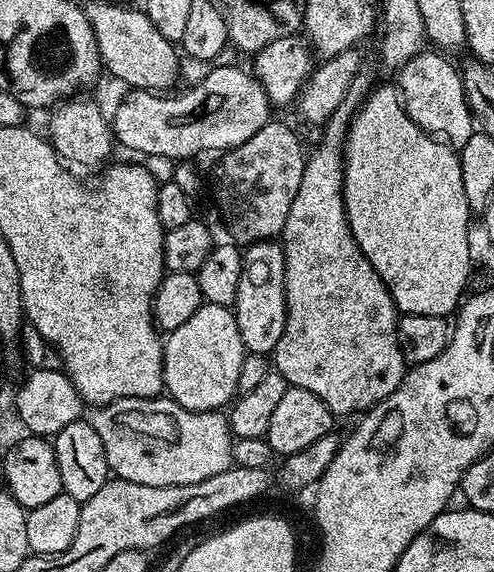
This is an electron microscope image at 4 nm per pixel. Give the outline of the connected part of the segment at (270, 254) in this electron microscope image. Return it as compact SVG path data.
M277 240L255 242L243 250L245 267L239 276L239 292L231 307L239 324L239 336L251 354L272 355L285 327L285 252Z

